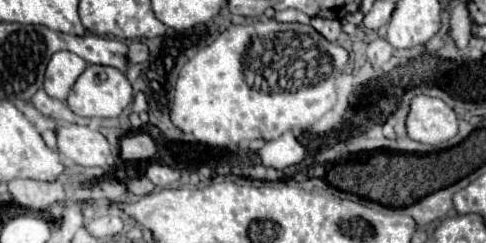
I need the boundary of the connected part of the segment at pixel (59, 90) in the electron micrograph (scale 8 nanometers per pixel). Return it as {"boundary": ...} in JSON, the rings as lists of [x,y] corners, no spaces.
{"boundary":[[[55,52],[47,64],[45,72],[45,92],[61,102],[69,96],[69,90],[73,88],[73,82],[81,76],[85,70],[85,60],[79,58],[73,52]]]}

